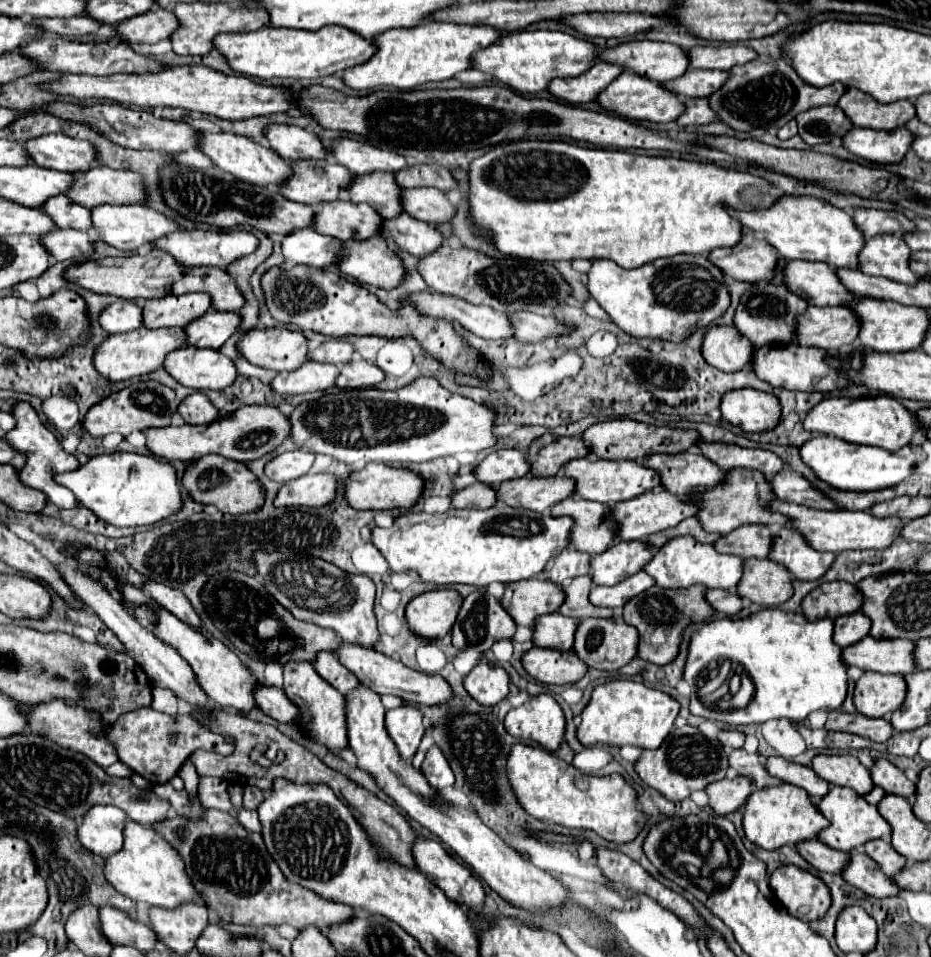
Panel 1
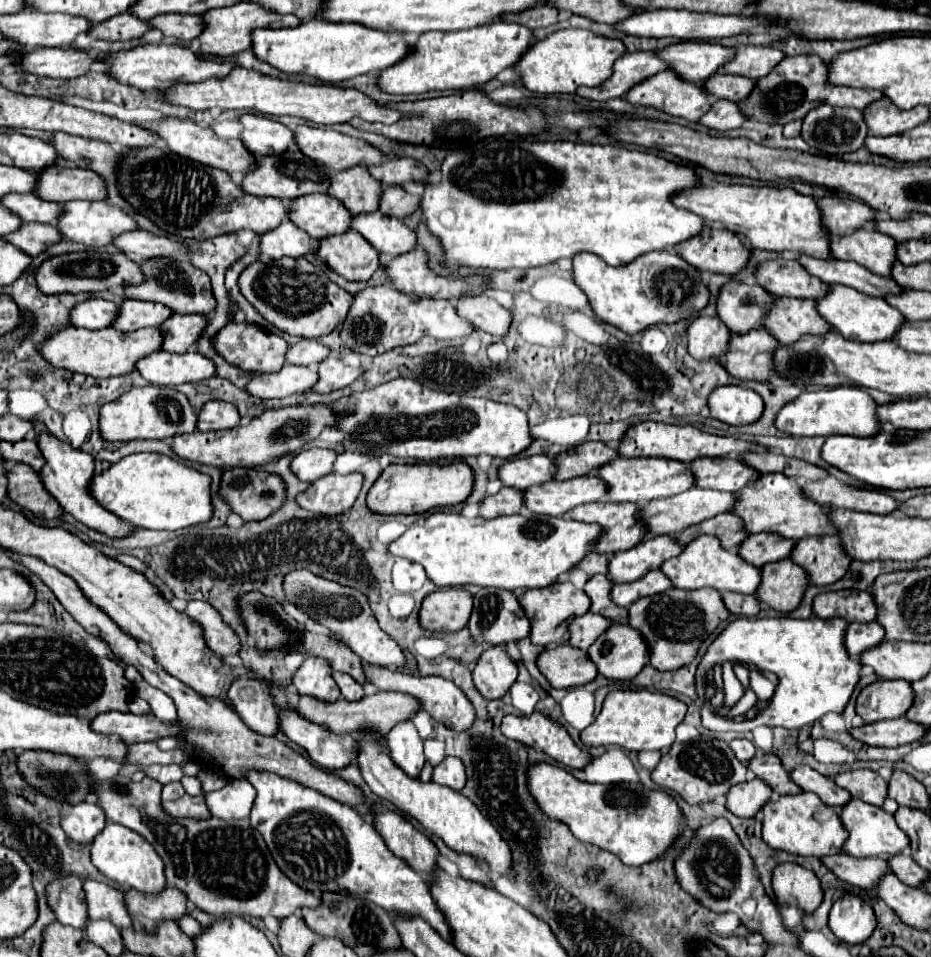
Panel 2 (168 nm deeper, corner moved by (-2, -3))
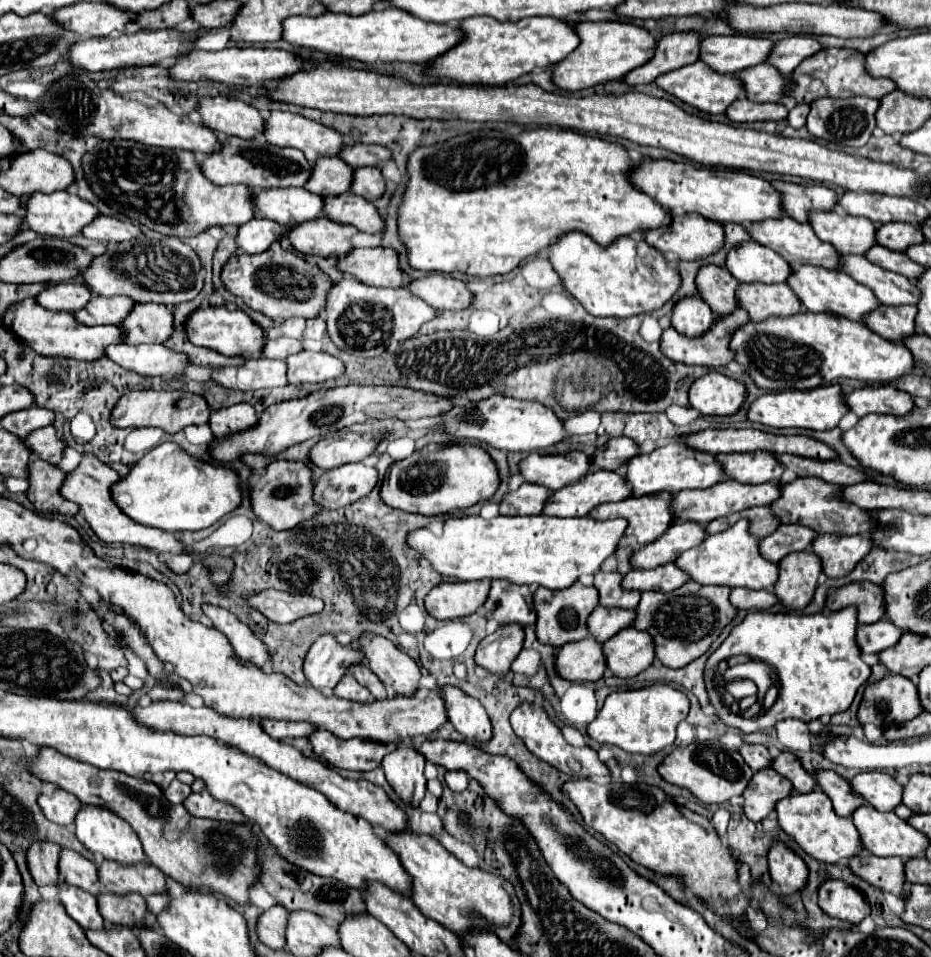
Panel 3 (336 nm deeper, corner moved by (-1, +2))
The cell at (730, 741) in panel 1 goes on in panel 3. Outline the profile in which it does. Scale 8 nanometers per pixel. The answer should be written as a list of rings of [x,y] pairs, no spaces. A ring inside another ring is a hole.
[[[745,745],[739,749],[739,753],[743,755],[743,759],[747,761],[747,765],[753,769],[753,771],[759,771],[759,769],[765,769],[771,765],[773,757],[769,755],[769,749],[765,745]]]

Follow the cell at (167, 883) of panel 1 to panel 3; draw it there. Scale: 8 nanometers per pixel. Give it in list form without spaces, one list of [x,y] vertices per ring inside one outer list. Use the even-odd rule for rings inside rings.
[[[81,805],[79,813],[75,815],[75,835],[97,857],[117,861],[123,865],[145,861],[145,853],[143,853],[143,847],[141,847],[137,833],[131,829],[131,825],[125,819],[121,819],[119,815],[115,815],[113,811],[109,811],[105,807]]]

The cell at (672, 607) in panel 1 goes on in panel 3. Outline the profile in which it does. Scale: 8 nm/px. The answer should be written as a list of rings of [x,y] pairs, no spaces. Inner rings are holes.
[[[687,581],[669,593],[647,591],[635,609],[635,627],[653,637],[655,655],[663,665],[679,669],[705,655],[721,631],[735,619],[737,609],[729,603],[729,593],[731,589],[727,585],[701,585],[697,581]]]

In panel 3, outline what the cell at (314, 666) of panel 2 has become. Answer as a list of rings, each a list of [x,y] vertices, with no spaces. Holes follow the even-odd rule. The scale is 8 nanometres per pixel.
[[[321,635],[307,653],[305,677],[313,687],[335,687],[347,669],[365,657],[351,645],[341,645],[335,635]]]

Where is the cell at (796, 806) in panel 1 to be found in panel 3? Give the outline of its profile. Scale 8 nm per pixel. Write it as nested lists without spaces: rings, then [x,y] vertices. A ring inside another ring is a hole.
[[[815,789],[807,795],[789,795],[777,803],[777,815],[781,829],[791,835],[799,847],[809,853],[813,859],[823,863],[837,863],[841,859],[851,859],[863,851],[861,837],[851,821],[851,817],[839,817],[833,811],[831,799],[821,791]]]

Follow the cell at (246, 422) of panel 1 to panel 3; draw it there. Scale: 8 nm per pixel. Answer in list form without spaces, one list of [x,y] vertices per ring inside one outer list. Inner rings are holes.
[[[345,385],[335,389],[319,389],[303,399],[291,399],[283,403],[275,403],[267,407],[259,419],[259,425],[247,429],[237,435],[229,435],[213,441],[213,457],[223,463],[231,463],[243,453],[261,453],[261,455],[277,455],[283,449],[307,441],[311,437],[327,437],[337,433],[353,423],[363,423],[369,417],[385,419],[395,417],[401,421],[421,419],[421,417],[439,417],[453,409],[449,397],[439,397],[433,393],[423,393],[407,387],[387,387],[387,385]]]

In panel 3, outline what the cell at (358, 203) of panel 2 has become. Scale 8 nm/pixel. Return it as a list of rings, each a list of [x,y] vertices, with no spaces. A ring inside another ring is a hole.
[[[321,157],[311,169],[307,187],[315,195],[339,195],[347,193],[351,187],[353,167],[349,167],[339,157]]]

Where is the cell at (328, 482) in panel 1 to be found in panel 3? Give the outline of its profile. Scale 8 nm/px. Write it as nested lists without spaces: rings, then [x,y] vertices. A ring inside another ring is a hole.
[[[347,463],[325,471],[315,481],[315,501],[325,509],[339,509],[365,497],[379,481],[375,467]]]

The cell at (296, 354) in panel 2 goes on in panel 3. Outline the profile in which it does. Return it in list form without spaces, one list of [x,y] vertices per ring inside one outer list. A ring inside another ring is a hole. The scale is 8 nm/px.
[[[277,337],[277,339],[267,339],[263,343],[261,355],[267,359],[287,359],[293,353],[301,351],[301,343],[297,339],[287,339],[287,337]]]

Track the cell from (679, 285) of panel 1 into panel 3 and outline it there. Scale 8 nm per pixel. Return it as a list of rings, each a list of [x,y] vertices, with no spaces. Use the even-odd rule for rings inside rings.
[[[567,233],[549,247],[549,261],[561,277],[565,291],[595,317],[631,317],[649,313],[669,301],[681,285],[677,269],[671,267],[657,249],[635,235],[619,237],[615,245],[603,249],[603,245],[591,241],[591,237],[583,233]]]

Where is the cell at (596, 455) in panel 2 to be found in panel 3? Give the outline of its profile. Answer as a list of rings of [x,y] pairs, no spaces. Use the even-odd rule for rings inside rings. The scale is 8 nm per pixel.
[[[615,437],[607,445],[597,449],[593,463],[601,469],[619,471],[619,469],[623,469],[623,465],[627,465],[629,457],[635,457],[635,455],[639,455],[639,445],[633,439]]]

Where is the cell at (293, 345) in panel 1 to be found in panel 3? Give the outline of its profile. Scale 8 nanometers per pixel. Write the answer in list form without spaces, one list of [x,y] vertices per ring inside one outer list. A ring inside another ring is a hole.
[[[199,307],[193,313],[189,313],[185,321],[185,333],[187,339],[193,345],[203,345],[209,349],[217,349],[223,355],[243,355],[243,359],[251,357],[261,357],[261,347],[263,347],[263,329],[247,317],[245,311],[233,309],[229,311],[227,307]]]

